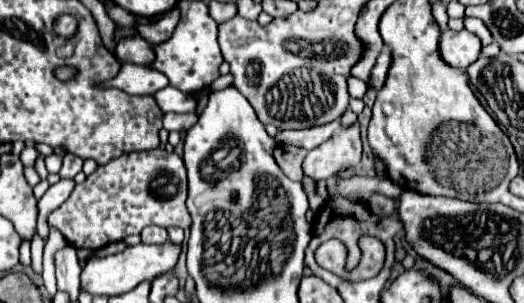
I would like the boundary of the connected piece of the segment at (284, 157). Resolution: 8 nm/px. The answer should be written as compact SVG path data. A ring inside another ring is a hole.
M279 144L279 146L275 148L275 154L273 154L273 156L275 156L279 168L281 168L291 180L301 180L301 178L303 178L301 164L303 164L305 154L307 154L307 152L305 152L303 148Z

